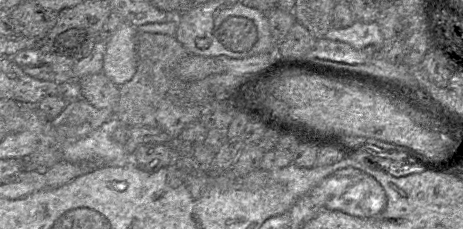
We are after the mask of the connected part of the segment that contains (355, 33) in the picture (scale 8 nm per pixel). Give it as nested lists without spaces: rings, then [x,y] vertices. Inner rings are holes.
[[[354,21],[345,28],[331,27],[324,38],[345,42],[355,49],[362,49],[370,44],[383,44],[383,35],[376,21]]]

